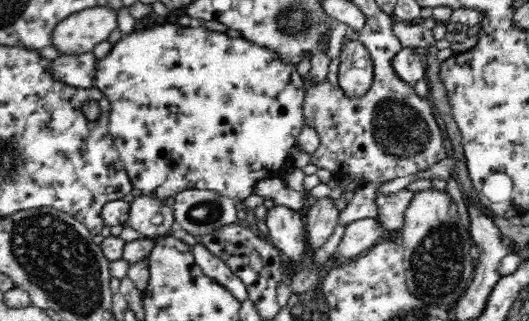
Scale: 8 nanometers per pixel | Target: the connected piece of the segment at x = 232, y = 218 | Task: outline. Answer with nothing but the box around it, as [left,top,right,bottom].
[173,189,240,239]

